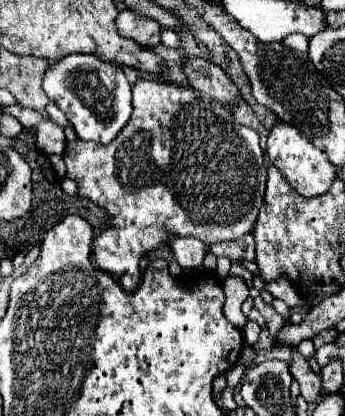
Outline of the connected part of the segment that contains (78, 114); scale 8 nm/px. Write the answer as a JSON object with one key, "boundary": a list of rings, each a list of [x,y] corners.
{"boundary":[[[77,53],[49,63],[43,79],[43,91],[67,115],[81,141],[109,145],[131,117],[131,83],[123,69],[103,63],[93,55]]]}

